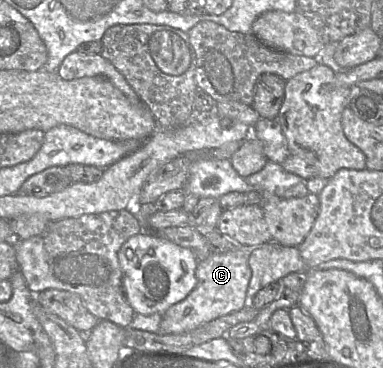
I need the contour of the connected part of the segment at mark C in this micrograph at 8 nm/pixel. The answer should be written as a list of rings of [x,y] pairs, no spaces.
[[[235,250],[220,254],[212,253],[207,259],[198,262],[196,286],[186,298],[173,304],[161,314],[162,319],[158,334],[180,334],[191,331],[203,323],[245,307],[247,290],[252,275],[248,257],[247,251]]]

